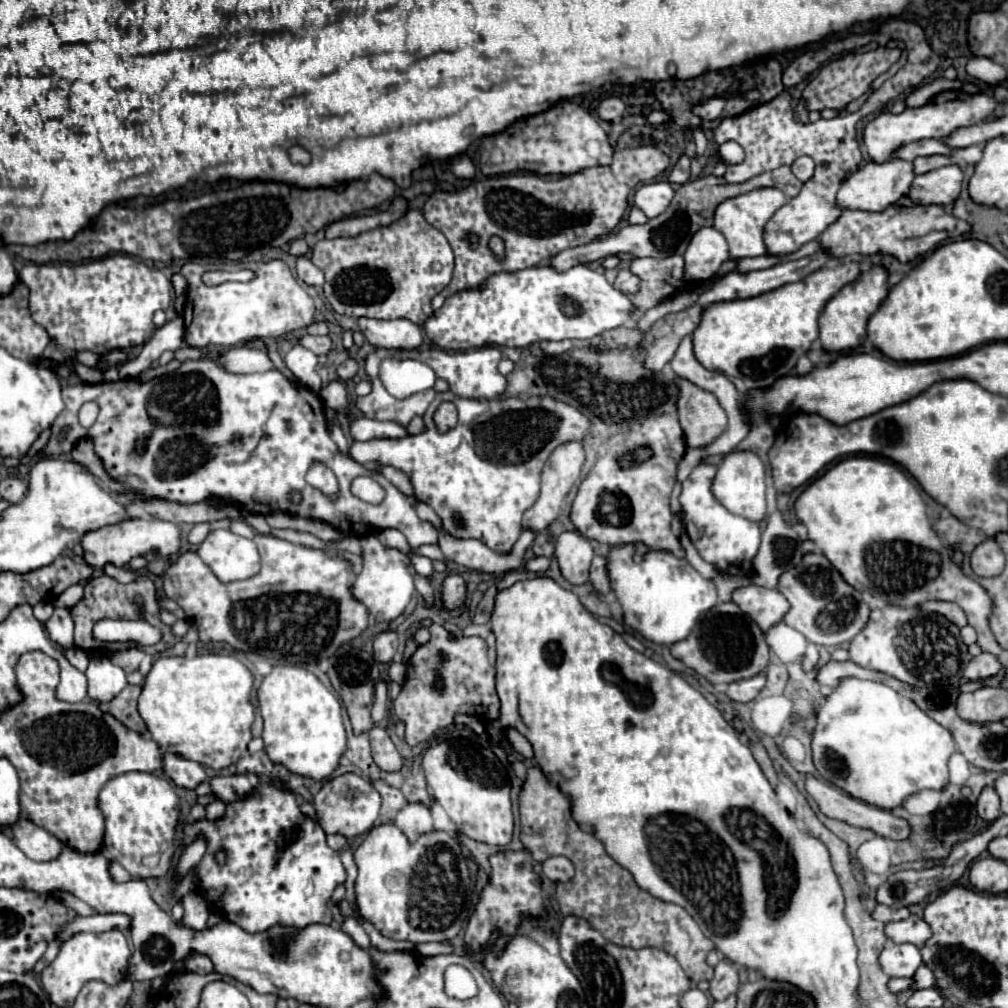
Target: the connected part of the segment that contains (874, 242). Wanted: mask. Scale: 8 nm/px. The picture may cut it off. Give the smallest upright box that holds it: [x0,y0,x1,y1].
[821,206,971,262]

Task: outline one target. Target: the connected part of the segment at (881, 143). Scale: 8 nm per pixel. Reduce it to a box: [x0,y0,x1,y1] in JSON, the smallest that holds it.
[863,90,995,162]

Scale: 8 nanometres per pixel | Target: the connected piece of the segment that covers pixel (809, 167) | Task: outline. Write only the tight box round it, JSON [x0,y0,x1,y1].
[791,156,813,182]

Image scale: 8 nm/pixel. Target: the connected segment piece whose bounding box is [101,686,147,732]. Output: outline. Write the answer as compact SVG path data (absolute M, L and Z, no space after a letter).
M127 686L117 694L113 700L101 704L101 710L113 714L117 720L121 720L125 726L129 726L135 732L145 732L145 722L141 720L137 712L137 698L141 694L139 686Z

